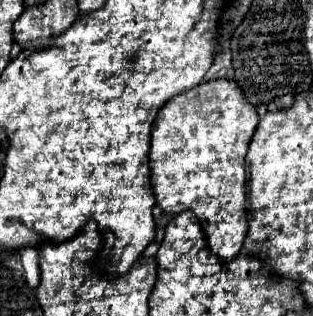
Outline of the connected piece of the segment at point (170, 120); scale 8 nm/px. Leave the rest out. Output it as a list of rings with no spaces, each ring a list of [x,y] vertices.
[[[210,80],[188,92],[178,94],[174,100],[168,100],[158,112],[152,124],[152,142],[150,142],[150,180],[158,206],[164,214],[178,214],[182,210],[192,210],[206,236],[208,248],[220,258],[220,262],[230,262],[242,250],[242,242],[248,228],[246,218],[246,172],[244,158],[248,144],[258,126],[258,114],[252,104],[244,100],[242,90],[236,82],[228,80]]]

